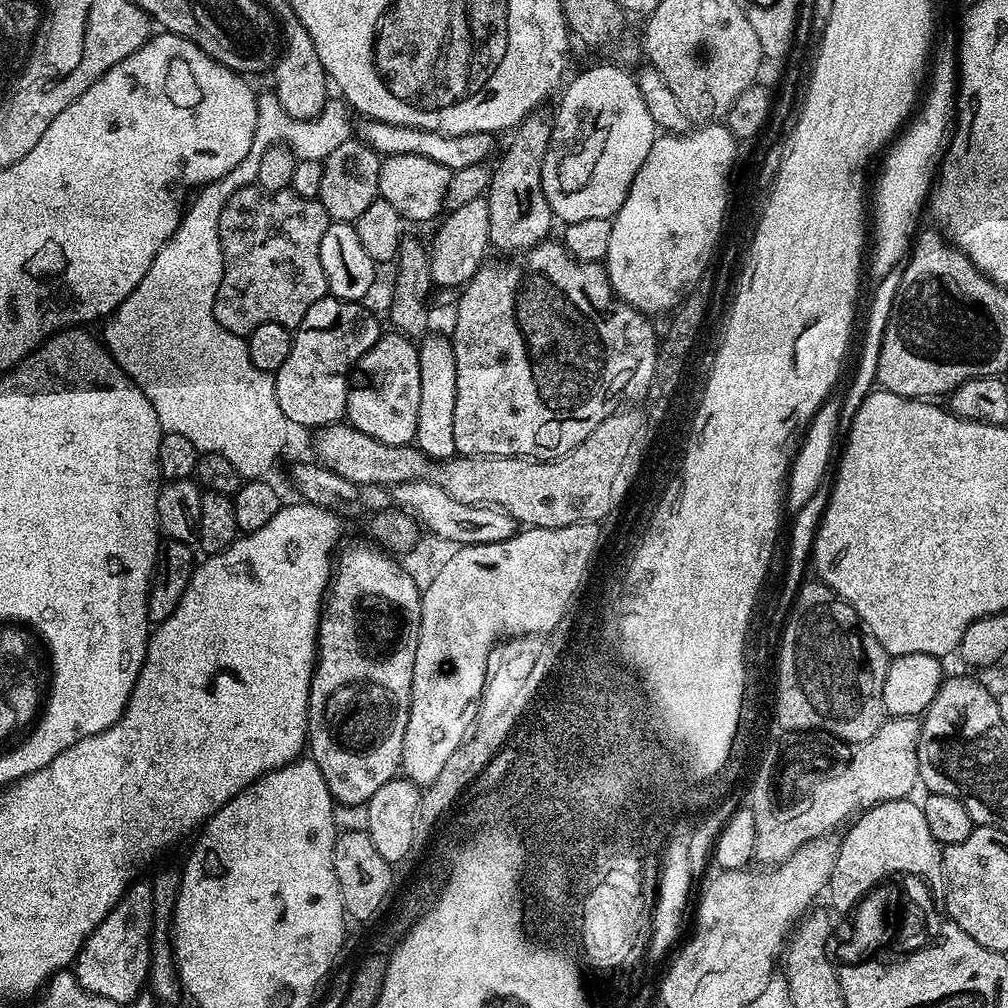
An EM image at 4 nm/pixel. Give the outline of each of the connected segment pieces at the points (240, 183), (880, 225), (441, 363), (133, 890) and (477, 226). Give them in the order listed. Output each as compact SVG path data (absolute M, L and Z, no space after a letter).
M275 94L261 95L258 107L260 113L250 154L246 154L246 158L242 158L242 162L234 166L230 174L205 184L195 193L196 201L194 196L187 205L176 232L164 243L162 250L158 250L154 262L150 262L146 278L142 278L134 291L107 317L105 324L108 325L104 328L104 336L102 335L108 353L116 359L121 370L140 387L142 394L146 394L150 406L154 406L154 414L158 414L161 429L190 438L197 453L213 452L226 458L226 462L230 462L230 466L234 466L234 470L238 470L244 480L259 480L269 475L267 472L271 470L276 455L283 450L284 443L288 440L290 425L282 414L282 406L278 406L275 375L254 366L245 337L236 336L226 330L214 318L216 291L224 273L218 222L228 199L239 188L247 188L257 183L259 160L265 148L287 145L296 160L322 162L330 154L334 154L334 150L338 150L342 142L349 140L354 130L354 124L352 128L348 121L349 109L340 98L329 99L327 106L313 120L296 120L286 114Z
M940 68L940 80L930 80L927 88L906 127L887 145L882 156L884 165L880 168L876 189L873 192L871 189L870 192L870 260L872 256L872 280L876 282L884 279L894 266L902 263L914 243L916 219L923 208L925 211L926 201L934 187L946 151L946 137L950 132L950 121L954 116L954 97L958 91L958 68Z
M425 335L419 341L418 347L418 378L422 382L422 395L418 398L418 426L416 427L415 447L425 452L434 462L450 460L457 455L454 446L454 402L458 399L458 370L456 369L456 359L452 349L451 339L440 336Z
M136 882L116 901L104 921L88 936L74 961L76 981L90 994L110 998L128 1006L145 991L152 945L152 890L147 883Z
M484 198L474 202L466 202L466 206L458 206L458 210L448 212L447 218L436 232L436 237L432 240L432 250L430 246L430 255L428 256L428 275L431 277L431 283L438 289L456 288L468 283L477 269L485 261L484 250L489 249L490 243L488 235L490 234L490 210L487 209L487 202Z

